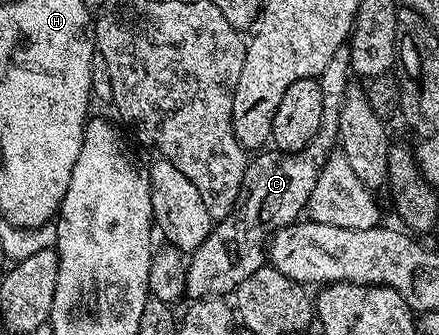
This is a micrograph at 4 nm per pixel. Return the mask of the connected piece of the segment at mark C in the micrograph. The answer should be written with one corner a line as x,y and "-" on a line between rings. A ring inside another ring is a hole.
348,45
341,46
339,52
331,56
317,83
323,92
323,120
317,137
304,150
297,150
294,154
269,148
250,161
239,192
240,205
233,211
231,221
210,230
207,240
203,240
203,244
192,251
190,258
193,259
188,259
185,267
186,299
232,295
243,284
243,280
251,276
251,272
266,265
267,236
282,230
284,226
293,225
302,217
317,178
321,175
321,167
334,149
339,124
343,120
341,109
345,107
345,94
351,85

